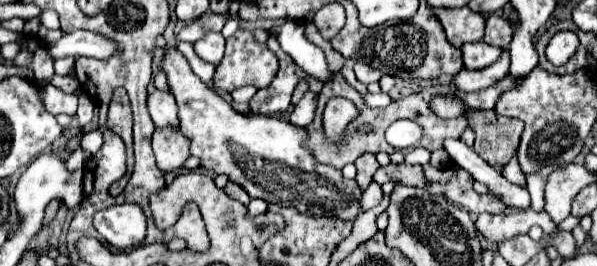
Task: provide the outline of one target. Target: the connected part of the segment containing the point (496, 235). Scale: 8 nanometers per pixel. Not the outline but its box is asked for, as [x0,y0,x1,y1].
[476,208,556,242]

